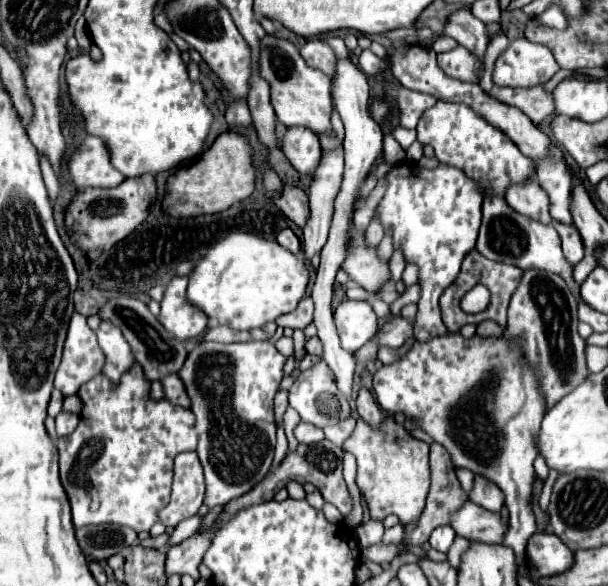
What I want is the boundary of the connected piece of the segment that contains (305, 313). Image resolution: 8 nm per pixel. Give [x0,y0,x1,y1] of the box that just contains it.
[276,296,314,328]

